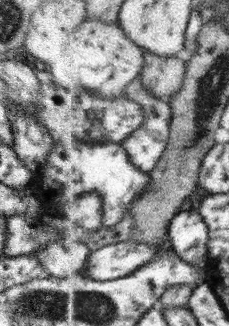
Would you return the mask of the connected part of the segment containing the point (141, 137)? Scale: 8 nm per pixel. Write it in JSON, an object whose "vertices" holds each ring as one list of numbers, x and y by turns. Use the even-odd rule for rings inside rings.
{"vertices":[[142,75,128,85,125,97,138,102,138,104,142,104,142,108,144,108,144,112,146,112,146,123,144,123,142,127,138,127,138,129,121,144,126,148,132,163,137,166,140,171,149,173,157,169,158,162,161,161,169,145,173,110,171,109,169,100,158,99,156,95,152,95,152,93,144,87]]}

